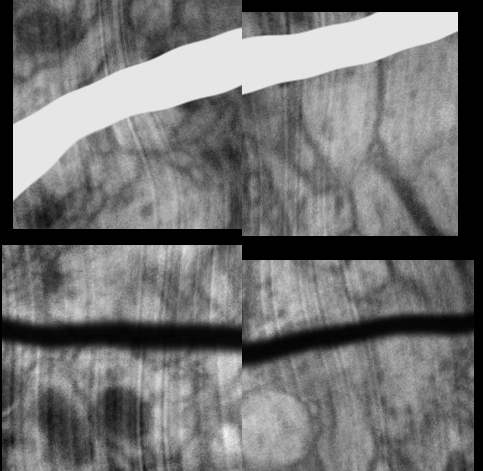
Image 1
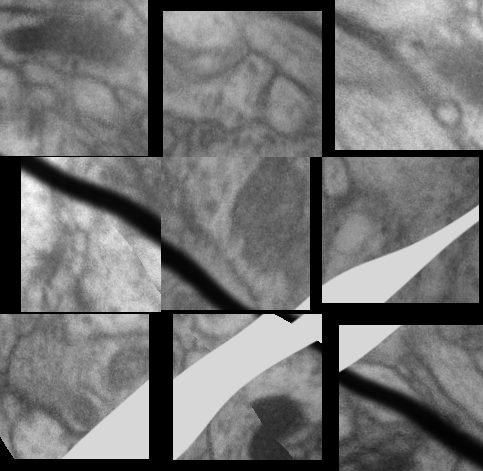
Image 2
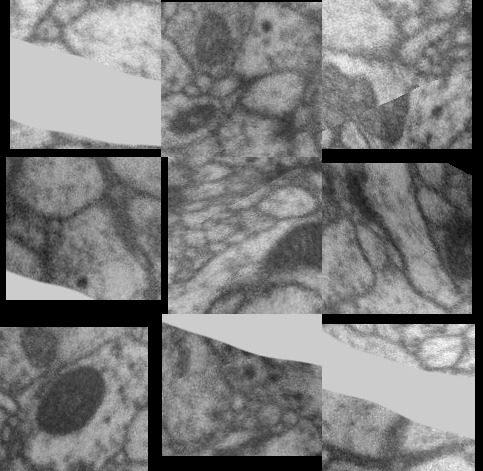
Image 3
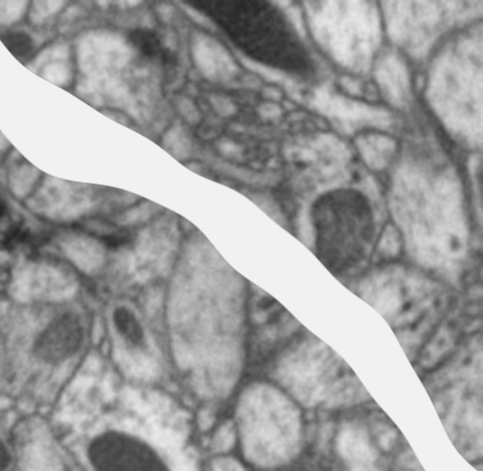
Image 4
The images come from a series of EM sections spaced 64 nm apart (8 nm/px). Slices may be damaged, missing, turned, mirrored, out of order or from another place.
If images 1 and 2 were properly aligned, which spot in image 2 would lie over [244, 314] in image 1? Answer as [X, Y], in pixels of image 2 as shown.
[189, 218]

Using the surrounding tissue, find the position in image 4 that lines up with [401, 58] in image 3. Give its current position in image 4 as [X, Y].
[274, 184]

